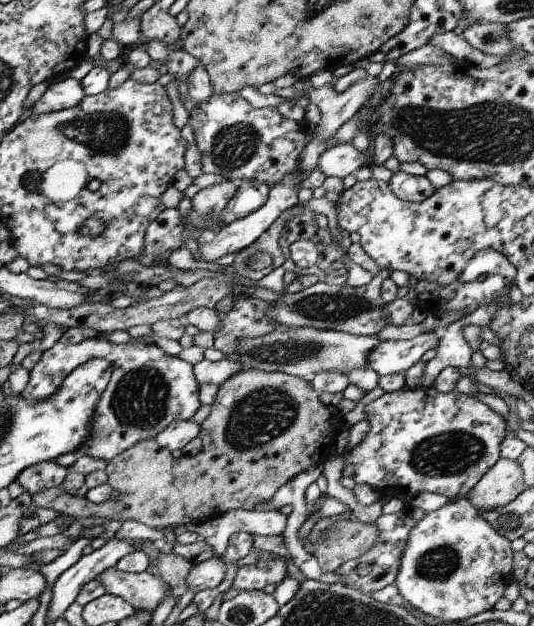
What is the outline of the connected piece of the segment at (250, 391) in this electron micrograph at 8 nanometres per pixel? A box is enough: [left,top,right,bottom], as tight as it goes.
[30,369,342,529]

